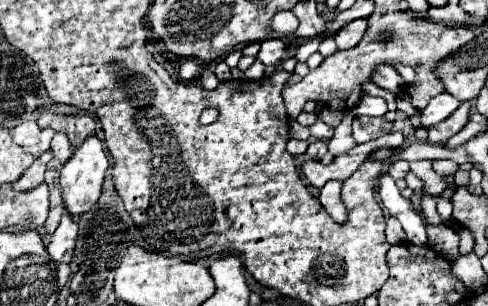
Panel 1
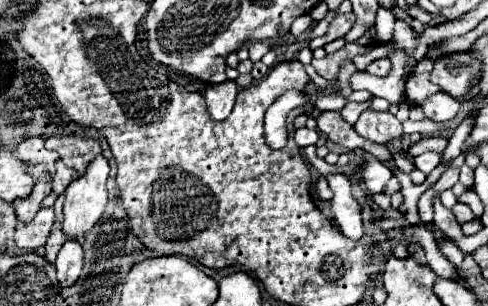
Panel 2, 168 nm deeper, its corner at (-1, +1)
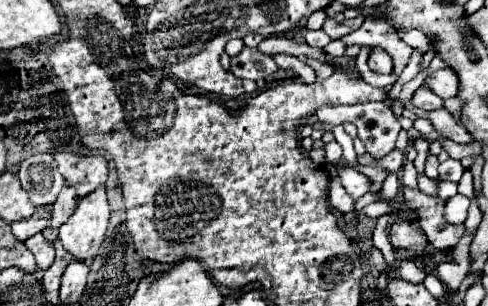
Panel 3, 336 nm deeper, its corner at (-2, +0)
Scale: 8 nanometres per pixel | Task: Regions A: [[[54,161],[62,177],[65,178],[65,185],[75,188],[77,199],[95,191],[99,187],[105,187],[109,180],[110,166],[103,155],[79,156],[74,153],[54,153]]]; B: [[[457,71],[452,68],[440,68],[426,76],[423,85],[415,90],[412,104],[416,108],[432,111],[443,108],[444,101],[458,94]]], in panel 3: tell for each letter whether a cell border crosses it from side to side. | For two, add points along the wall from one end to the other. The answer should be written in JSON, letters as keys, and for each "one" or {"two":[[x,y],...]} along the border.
{"A":"one","B":{"two":[[422,85],[431,89],[444,100]]}}

